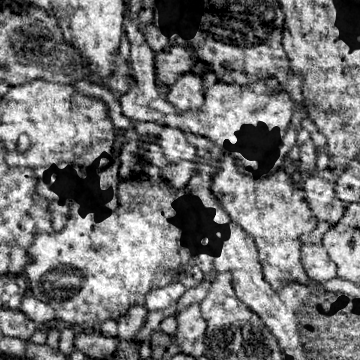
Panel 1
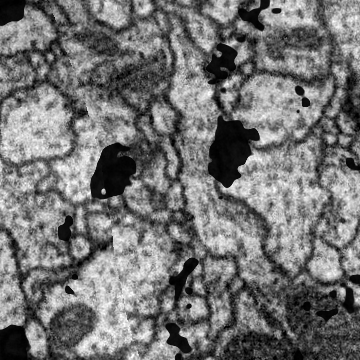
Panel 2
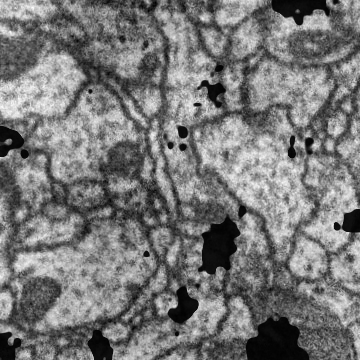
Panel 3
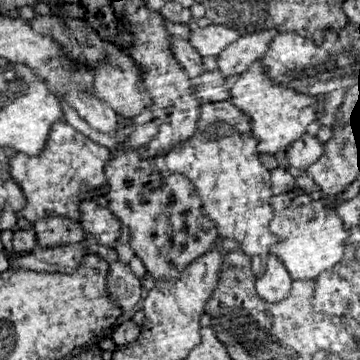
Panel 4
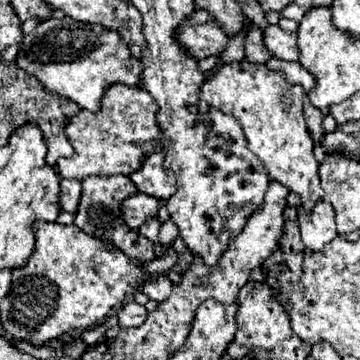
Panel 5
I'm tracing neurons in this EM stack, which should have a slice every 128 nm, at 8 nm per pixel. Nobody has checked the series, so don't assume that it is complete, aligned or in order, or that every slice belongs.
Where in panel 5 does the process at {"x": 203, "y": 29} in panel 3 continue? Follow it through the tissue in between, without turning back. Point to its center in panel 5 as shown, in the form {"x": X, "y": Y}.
{"x": 283, "y": 45}

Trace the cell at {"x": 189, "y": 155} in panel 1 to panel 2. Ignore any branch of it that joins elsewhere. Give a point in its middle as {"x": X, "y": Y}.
{"x": 164, "y": 119}

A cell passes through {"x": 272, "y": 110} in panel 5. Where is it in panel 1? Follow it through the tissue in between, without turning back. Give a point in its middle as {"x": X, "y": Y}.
{"x": 272, "y": 208}

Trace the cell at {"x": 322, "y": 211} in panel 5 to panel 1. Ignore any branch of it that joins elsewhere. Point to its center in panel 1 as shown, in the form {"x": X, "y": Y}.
{"x": 316, "y": 260}

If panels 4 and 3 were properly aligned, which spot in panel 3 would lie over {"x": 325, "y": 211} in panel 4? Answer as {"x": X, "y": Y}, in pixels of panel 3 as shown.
{"x": 357, "y": 181}

